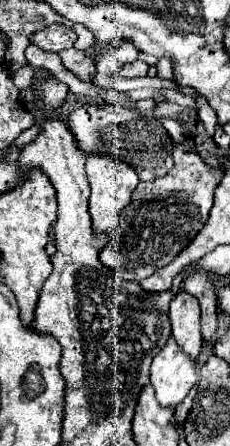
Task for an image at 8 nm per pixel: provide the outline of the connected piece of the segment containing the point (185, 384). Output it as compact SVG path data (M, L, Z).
M171 337L163 351L155 355L151 363L151 385L155 389L155 397L161 407L177 407L183 403L191 387L197 383L199 375L195 369L195 361L189 355L179 351L179 345L173 343Z

